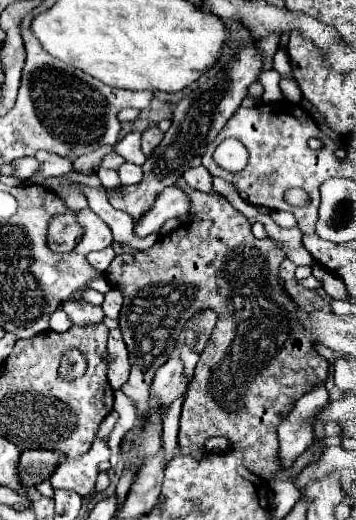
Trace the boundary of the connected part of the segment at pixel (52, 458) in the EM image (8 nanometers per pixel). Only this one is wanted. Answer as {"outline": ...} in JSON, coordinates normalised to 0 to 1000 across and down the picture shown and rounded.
{"outline":[[[73,863],[56,871],[56,898],[51,913],[67,937],[90,940],[112,933],[118,925],[135,925],[152,898],[174,887],[169,875],[152,867],[124,867],[124,863]]]}

